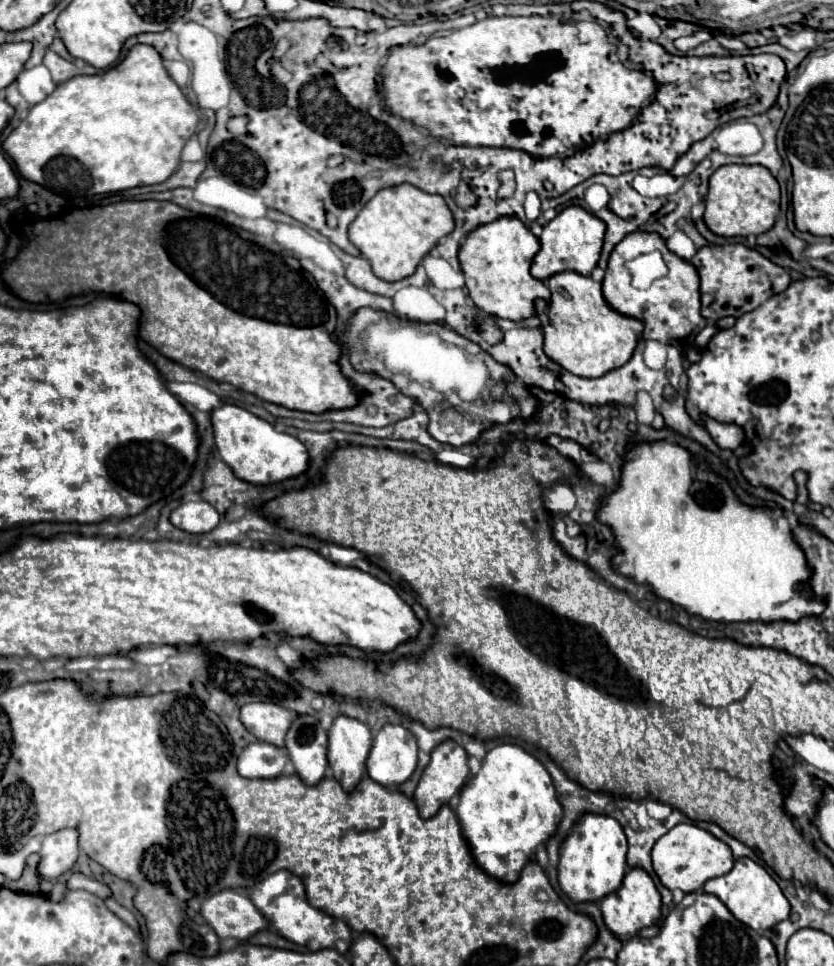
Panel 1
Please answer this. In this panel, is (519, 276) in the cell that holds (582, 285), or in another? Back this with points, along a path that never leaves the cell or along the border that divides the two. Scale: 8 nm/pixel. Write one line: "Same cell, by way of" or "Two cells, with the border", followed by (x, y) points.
Two cells, with the border (536, 316), (535, 302), (541, 299), (549, 303), (552, 300), (550, 290), (547, 288), (545, 282)

